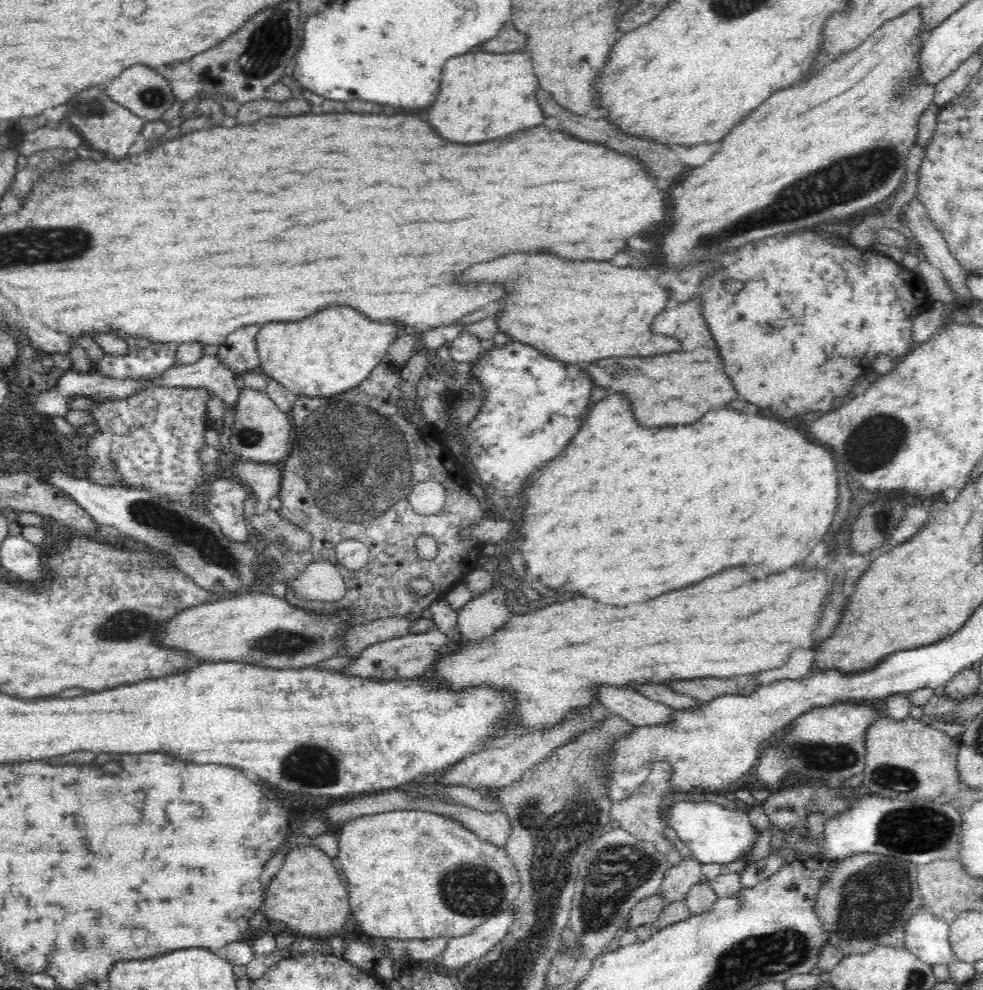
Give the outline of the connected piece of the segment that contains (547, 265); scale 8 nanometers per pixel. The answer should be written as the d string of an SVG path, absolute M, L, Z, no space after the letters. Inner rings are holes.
M508 254L486 264L478 264L472 270L466 270L462 282L500 282L506 286L508 296L516 296L514 304L506 304L500 320L498 331L509 334L510 340L530 344L548 356L562 362L596 362L612 356L654 356L668 354L678 350L678 338L662 336L652 332L654 318L666 308L670 298L668 290L658 284L658 276L652 278L646 270L640 268L618 268L610 262L596 260L566 260L554 254ZM600 314L600 324L590 324Z

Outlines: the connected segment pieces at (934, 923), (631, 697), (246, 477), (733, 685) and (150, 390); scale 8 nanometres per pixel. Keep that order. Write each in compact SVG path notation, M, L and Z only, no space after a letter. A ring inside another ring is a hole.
M920 907L905 926L906 949L932 966L948 966L956 961L949 940L949 926L944 919L926 911L926 907Z
M598 686L598 703L636 727L670 724L674 718L671 707L644 697L633 688Z
M237 458L232 468L232 476L247 486L257 497L256 513L266 512L268 502L280 497L282 486L282 467L274 463L256 463Z
M702 678L667 684L672 691L694 698L704 704L720 696L738 694L737 682L733 678Z
M148 385L127 397L99 399L88 410L98 431L90 436L87 443L86 452L90 457L85 471L87 478L100 486L116 486L124 482L128 488L152 491L172 502L186 506L194 504L194 492L206 480L204 462L200 460L199 452L207 445L204 432L211 426L206 404L214 397L208 389L202 387Z

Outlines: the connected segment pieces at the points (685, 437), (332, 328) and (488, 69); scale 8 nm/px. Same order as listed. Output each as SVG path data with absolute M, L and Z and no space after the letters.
M618 392L594 403L589 412L586 422L572 438L568 448L558 458L542 466L534 475L540 474L540 476L531 478L528 486L521 493L522 500L526 502L526 506L522 505L526 528L520 530L524 536L524 542L520 544L522 558L526 560L528 570L534 576L538 576L544 584L568 586L570 592L580 592L582 596L588 598L592 596L604 604L622 606L632 602L648 602L664 592L686 588L712 574L722 572L724 568L738 566L738 564L750 564L754 568L754 574L758 578L764 578L768 574L776 574L794 564L800 564L804 558L808 558L814 546L824 540L824 534L828 532L834 520L836 506L838 506L838 474L836 474L836 462L832 454L824 446L812 444L798 428L786 426L780 420L766 418L766 416L764 418L748 416L738 410L718 407L718 410L710 410L696 424L646 428L634 420L634 412L628 398Z
M332 306L332 308L326 308L310 318L304 318L300 322L268 322L261 325L257 336L257 349L260 357L259 370L267 374L269 379L277 380L280 384L284 385L288 390L292 391L296 395L304 394L308 398L328 398L328 396L334 396L340 394L340 392L346 392L346 388L354 388L358 384L362 384L372 374L372 370L376 368L377 364L380 364L382 360L385 360L389 346L391 342L394 342L398 336L398 328L392 324L384 324L384 322L372 322L370 318L366 318L364 314L358 314L358 310L350 310L348 306Z
M527 49L502 54L470 50L444 64L440 96L428 110L428 120L442 138L452 142L466 144L502 138L544 122L536 99L539 87Z

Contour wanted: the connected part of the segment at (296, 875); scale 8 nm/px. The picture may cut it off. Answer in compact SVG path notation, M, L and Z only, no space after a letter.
M294 846L287 854L282 868L273 876L265 888L261 911L264 916L278 922L286 922L292 930L304 934L304 938L334 936L344 930L348 906L348 892L340 880L334 858L326 855L319 847Z

